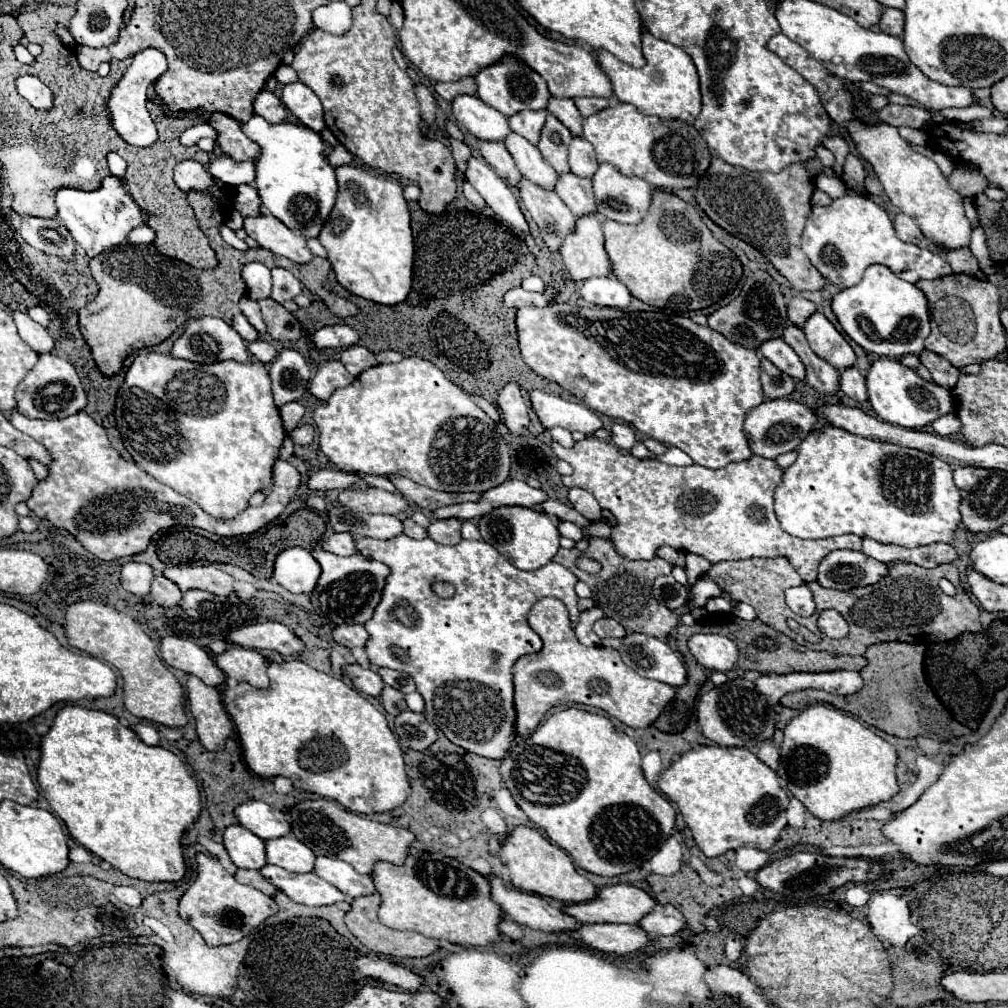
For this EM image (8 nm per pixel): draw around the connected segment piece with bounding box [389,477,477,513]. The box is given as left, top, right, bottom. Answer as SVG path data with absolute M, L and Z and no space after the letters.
M389 477L389 481L397 487L397 491L401 495L411 499L419 509L423 509L427 513L431 513L439 507L445 507L445 505L455 505L455 503L465 503L469 499L477 499L477 493L465 493L465 495L441 493L441 491L433 491L429 487L421 487L419 483L413 483L411 479L405 479L405 477Z

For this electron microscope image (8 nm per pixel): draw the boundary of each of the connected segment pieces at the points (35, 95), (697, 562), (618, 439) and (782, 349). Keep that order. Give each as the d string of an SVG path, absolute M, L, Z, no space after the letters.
M19 77L17 89L19 89L19 95L23 95L35 109L53 107L53 95L49 87L45 87L37 77Z
M687 555L687 563L685 563L685 573L689 579L689 587L693 587L703 575L707 575L711 569L711 563L699 555Z
M615 423L611 433L613 433L613 443L619 449L623 449L623 451L629 451L635 445L635 441L637 441L635 431L629 425L625 425L625 423Z
M769 339L769 343L761 345L761 353L777 369L791 375L793 379L805 379L805 367L803 367L799 355L783 339Z

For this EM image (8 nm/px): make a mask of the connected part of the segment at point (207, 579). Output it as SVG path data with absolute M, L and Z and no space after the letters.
M187 565L187 567L171 567L163 571L165 577L173 579L181 587L181 591L203 589L213 595L227 597L233 593L233 577L217 569L215 565Z

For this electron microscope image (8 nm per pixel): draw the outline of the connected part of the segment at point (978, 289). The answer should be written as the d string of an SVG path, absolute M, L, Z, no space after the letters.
M947 275L945 279L921 281L917 287L925 293L931 309L931 335L925 349L939 353L957 369L995 359L1007 349L1005 329L999 321L999 291L993 283L971 275Z

